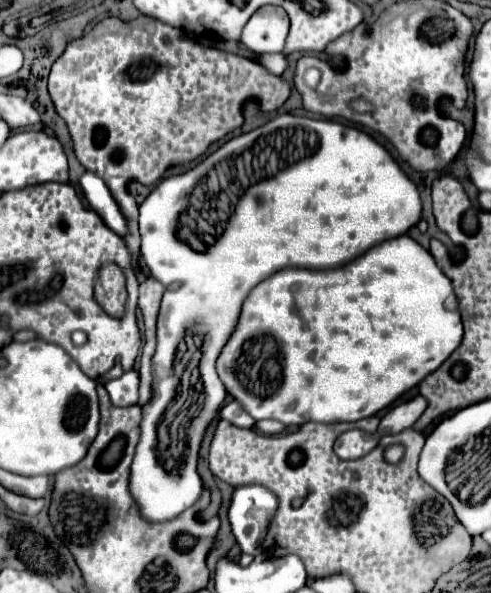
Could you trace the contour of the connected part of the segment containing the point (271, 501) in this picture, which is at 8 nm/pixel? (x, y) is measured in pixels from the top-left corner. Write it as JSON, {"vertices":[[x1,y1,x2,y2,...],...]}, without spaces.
{"vertices":[[245,485,235,489,229,507,229,521,243,553,257,553,275,509,277,497,261,485]]}

